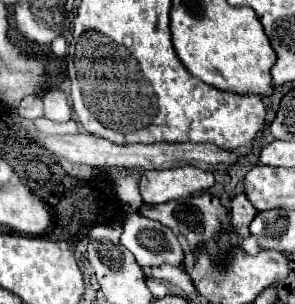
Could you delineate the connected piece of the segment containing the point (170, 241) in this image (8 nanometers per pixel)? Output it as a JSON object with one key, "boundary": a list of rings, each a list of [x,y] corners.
{"boundary":[[[137,213],[127,215],[123,223],[121,243],[135,255],[137,263],[143,269],[155,265],[181,265],[183,249],[175,233],[161,223],[145,219]]]}

